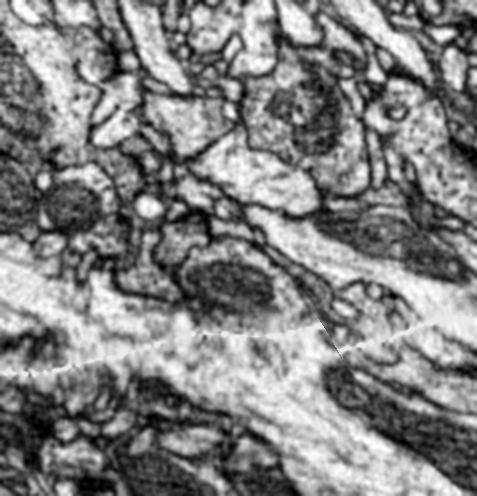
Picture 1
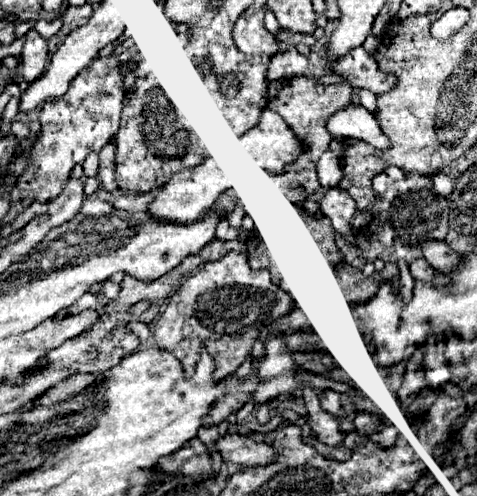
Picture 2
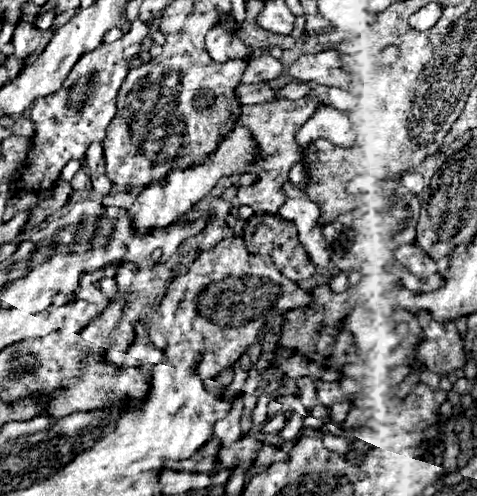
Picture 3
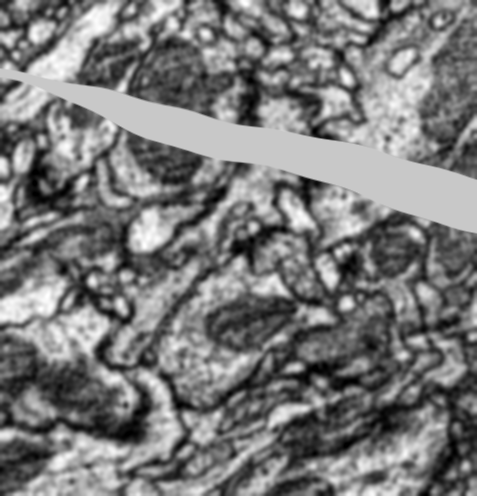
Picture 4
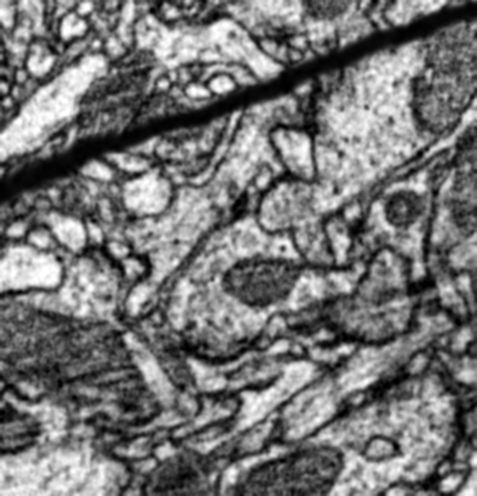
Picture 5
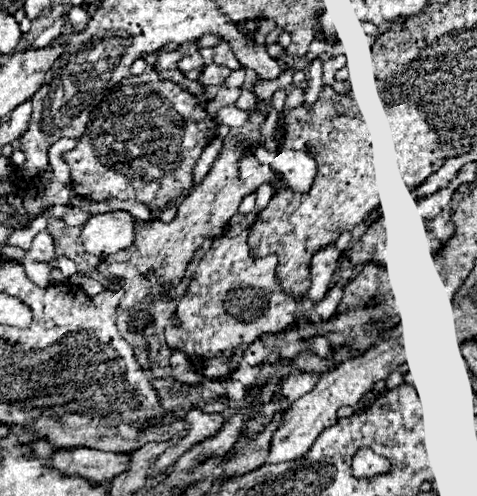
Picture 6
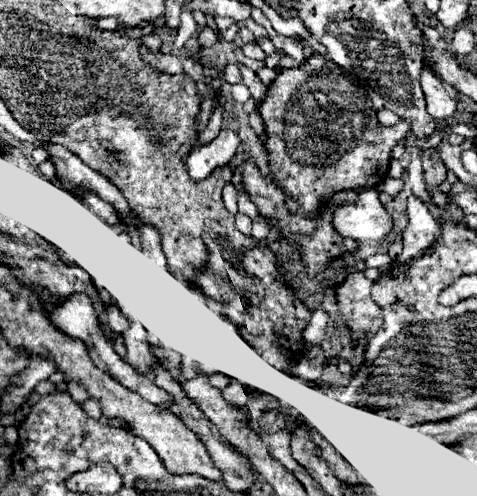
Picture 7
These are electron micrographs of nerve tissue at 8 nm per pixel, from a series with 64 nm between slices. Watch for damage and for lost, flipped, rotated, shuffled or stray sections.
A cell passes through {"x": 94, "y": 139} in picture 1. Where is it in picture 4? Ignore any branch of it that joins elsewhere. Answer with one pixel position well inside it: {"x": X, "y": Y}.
{"x": 335, "y": 101}

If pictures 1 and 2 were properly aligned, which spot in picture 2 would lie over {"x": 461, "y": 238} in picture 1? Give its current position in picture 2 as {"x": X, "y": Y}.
{"x": 25, "y": 234}

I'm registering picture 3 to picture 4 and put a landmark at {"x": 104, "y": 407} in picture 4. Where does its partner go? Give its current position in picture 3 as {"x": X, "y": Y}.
{"x": 124, "y": 401}

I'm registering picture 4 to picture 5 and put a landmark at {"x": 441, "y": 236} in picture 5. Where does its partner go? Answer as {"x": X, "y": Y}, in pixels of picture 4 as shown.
{"x": 431, "y": 279}

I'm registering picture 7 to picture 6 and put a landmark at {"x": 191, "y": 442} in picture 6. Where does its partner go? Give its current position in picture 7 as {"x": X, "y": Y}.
{"x": 285, "y": 464}

